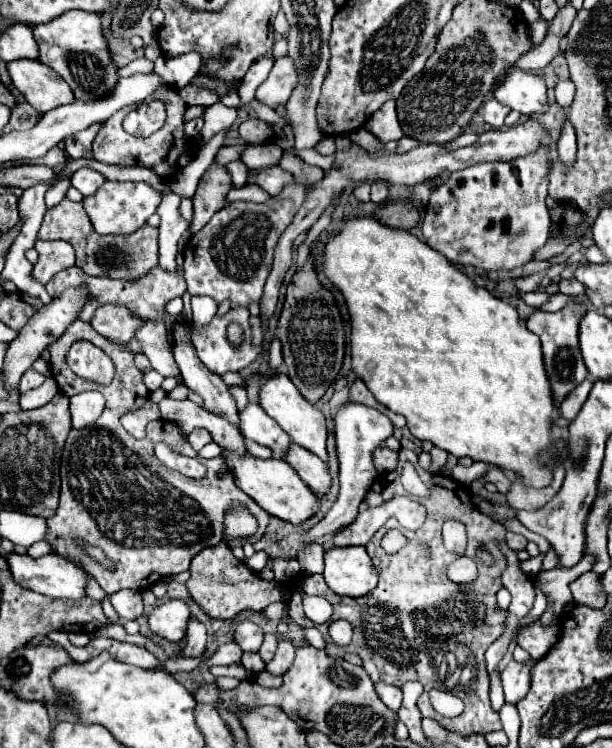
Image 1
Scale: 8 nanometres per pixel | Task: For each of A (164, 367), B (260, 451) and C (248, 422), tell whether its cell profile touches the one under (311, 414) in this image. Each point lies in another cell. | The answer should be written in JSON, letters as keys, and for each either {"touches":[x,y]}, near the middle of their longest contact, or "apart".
{"A":"apart","B":"apart","C":{"touches":[275,421]}}

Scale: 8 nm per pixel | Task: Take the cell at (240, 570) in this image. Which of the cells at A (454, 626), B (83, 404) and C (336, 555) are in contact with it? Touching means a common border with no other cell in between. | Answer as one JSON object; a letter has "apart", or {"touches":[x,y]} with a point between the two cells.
{"A":{"touches":[286,591]},"B":"apart","C":"apart"}

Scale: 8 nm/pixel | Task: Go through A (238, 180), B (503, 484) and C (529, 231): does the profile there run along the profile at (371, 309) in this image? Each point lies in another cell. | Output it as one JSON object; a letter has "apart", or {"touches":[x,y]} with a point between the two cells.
{"A":"apart","B":{"touches":[501,468]},"C":{"touches":[437,250]}}

